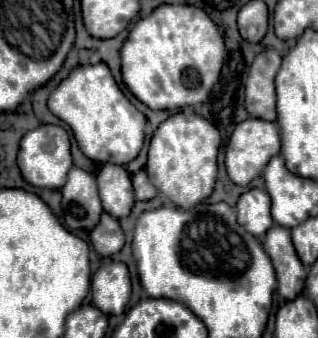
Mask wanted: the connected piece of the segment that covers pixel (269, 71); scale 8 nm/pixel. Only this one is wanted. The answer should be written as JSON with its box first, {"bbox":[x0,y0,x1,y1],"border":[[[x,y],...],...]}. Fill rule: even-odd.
{"bbox":[245,48,281,120],"border":[[[267,48],[255,56],[245,86],[245,108],[249,116],[263,120],[275,120],[275,74],[281,66],[277,50]]]}

